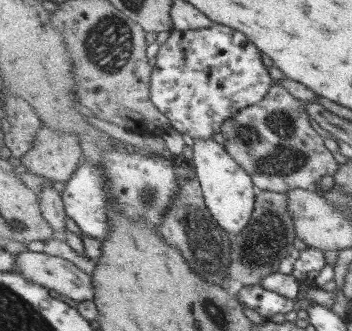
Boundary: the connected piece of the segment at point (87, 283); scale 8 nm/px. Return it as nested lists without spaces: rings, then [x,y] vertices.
[[[23,250],[17,255],[17,270],[27,281],[56,291],[78,304],[96,298],[92,274],[86,274],[65,258]]]

